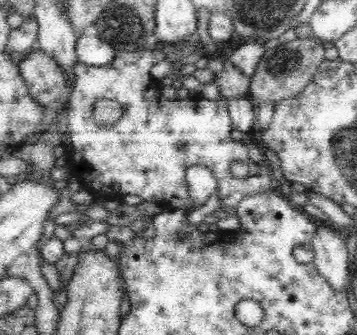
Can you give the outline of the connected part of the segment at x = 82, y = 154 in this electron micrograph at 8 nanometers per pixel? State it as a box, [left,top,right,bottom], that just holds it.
[66,47,276,210]

